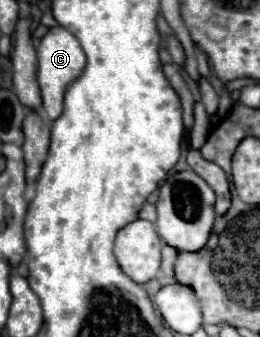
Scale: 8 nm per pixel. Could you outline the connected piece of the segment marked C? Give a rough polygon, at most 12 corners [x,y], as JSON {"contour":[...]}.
{"contour":[[53,26],[37,46],[39,86],[49,120],[85,68],[81,44]]}

